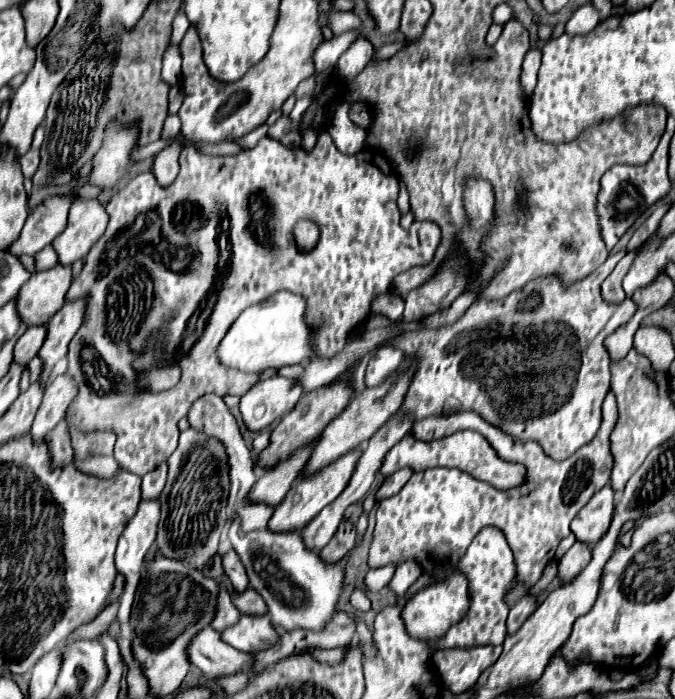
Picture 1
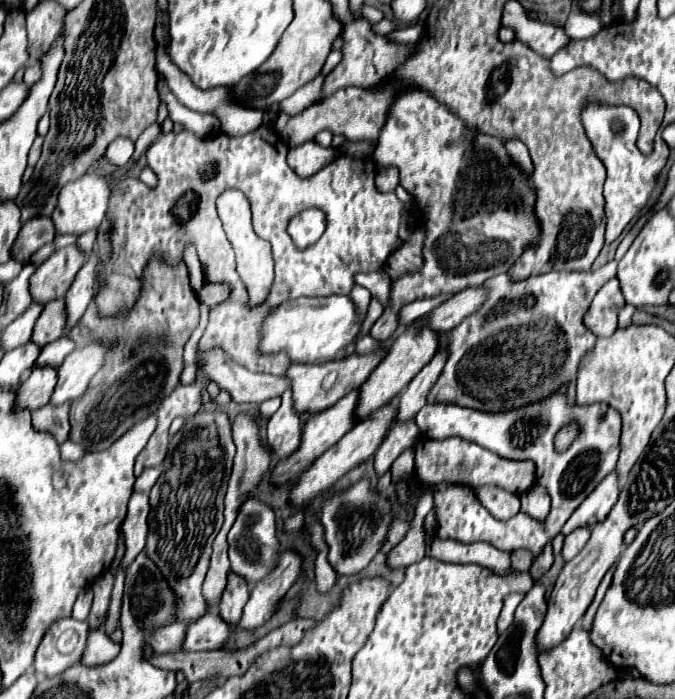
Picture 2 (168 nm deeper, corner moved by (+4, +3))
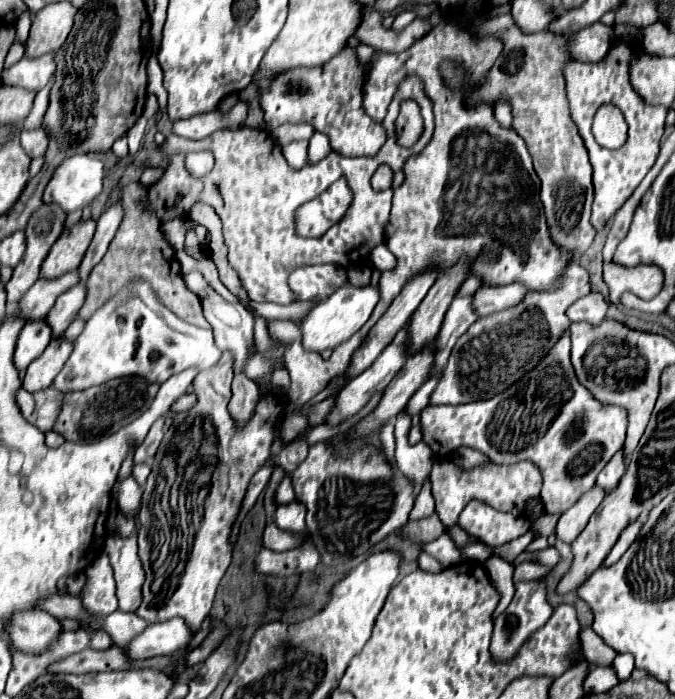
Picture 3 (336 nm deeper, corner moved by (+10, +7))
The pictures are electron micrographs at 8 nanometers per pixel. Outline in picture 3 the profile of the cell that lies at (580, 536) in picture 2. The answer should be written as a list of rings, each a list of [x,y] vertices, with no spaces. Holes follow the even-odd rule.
[[[594,486],[586,494],[582,494],[578,498],[578,502],[560,516],[558,526],[556,526],[556,536],[562,542],[570,544],[582,532],[582,528],[588,524],[590,516],[594,514],[596,506],[602,502],[604,496],[606,496],[606,492],[602,488],[598,488],[598,486]]]

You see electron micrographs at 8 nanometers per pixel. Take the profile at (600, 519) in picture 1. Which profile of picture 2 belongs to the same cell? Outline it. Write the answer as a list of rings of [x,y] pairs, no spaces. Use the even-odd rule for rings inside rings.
[[[608,474],[602,484],[592,490],[588,494],[588,498],[574,510],[574,514],[566,520],[564,528],[562,528],[562,534],[570,534],[572,530],[576,528],[582,528],[582,526],[594,526],[602,520],[606,520],[608,512],[612,510],[612,506],[616,504],[618,500],[618,478],[616,474]]]

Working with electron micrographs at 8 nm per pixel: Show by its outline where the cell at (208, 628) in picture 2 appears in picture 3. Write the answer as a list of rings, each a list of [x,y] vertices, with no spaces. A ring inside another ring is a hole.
[[[172,618],[160,624],[148,624],[146,630],[134,636],[126,646],[128,660],[148,660],[154,656],[164,656],[182,650],[190,642],[190,630],[182,618]]]

